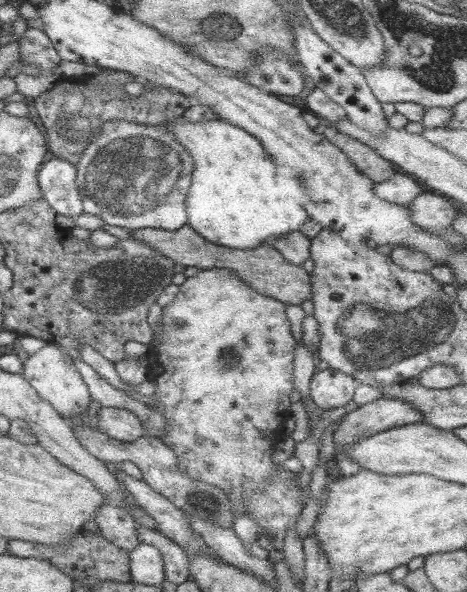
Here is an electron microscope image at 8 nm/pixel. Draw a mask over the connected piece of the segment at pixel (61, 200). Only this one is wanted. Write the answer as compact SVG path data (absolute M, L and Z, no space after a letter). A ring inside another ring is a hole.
M49 156L38 171L42 198L59 215L77 218L84 212L76 184L76 166L67 160Z

